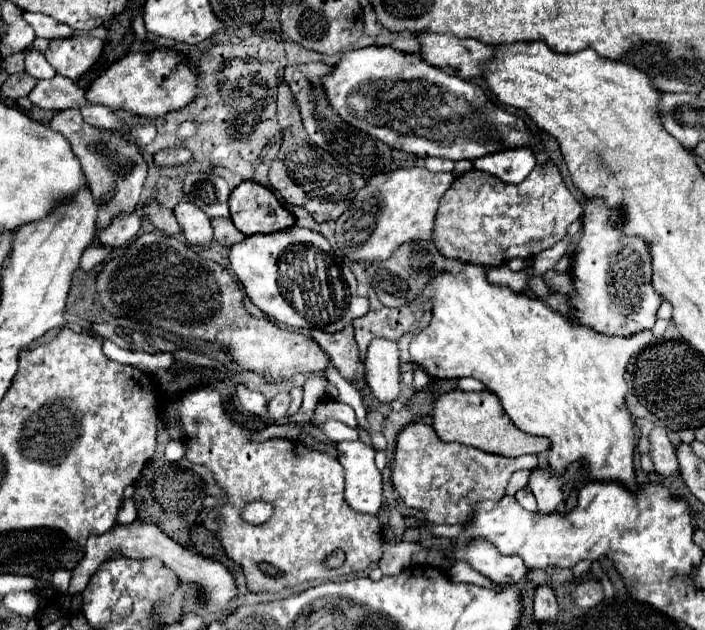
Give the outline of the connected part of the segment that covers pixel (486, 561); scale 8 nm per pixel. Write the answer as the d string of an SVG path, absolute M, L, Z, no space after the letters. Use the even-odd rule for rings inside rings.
M480 542L480 546L468 546L468 550L456 550L456 560L468 560L478 572L492 578L500 586L514 586L524 578L526 566L520 556L504 556L488 542Z

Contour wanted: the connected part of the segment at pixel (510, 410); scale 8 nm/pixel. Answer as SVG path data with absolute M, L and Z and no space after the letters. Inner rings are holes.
M466 264L458 274L452 274L448 270L436 274L434 278L428 280L428 284L420 290L420 300L422 302L430 302L432 306L432 320L428 324L428 328L424 328L412 342L410 342L410 362L420 366L430 378L438 380L438 378L476 378L480 380L490 392L494 392L502 406L504 406L504 412L510 416L510 420L524 432L528 434L536 434L536 436L548 436L552 446L550 446L550 466L560 474L564 472L574 460L584 460L586 464L586 470L588 470L588 476L592 480L616 480L616 482L622 482L624 486L628 488L636 488L636 480L634 480L634 464L632 464L632 456L634 456L634 446L636 446L636 440L634 440L634 422L632 422L632 416L624 404L624 396L628 392L628 386L624 382L624 370L626 370L626 364L630 360L630 356L636 352L636 350L642 350L646 346L654 343L654 337L651 330L644 330L630 338L618 338L618 336L606 336L606 334L600 334L580 322L574 322L566 316L562 316L560 312L554 312L550 306L546 306L540 298L528 298L526 294L518 294L506 286L498 286L498 284L492 284L488 282L486 278L486 268L484 266L472 266L472 264Z

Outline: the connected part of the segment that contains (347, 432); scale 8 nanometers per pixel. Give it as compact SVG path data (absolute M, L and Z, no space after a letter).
M334 420L326 422L322 430L324 430L324 434L326 434L330 440L334 440L334 442L358 440L358 432L356 432L356 428L350 428L350 426L340 424L340 422L334 422Z

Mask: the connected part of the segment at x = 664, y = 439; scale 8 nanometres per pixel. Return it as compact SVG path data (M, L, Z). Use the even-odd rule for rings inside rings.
M660 426L652 428L652 432L648 434L648 442L650 442L650 456L652 456L652 462L654 462L654 470L662 476L678 474L680 468L678 468L676 452L670 444L666 430L660 428Z

